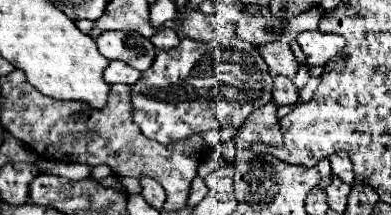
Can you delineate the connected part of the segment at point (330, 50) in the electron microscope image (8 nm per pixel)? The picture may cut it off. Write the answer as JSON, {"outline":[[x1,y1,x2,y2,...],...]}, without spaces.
{"outline":[[303,31,297,35,297,43,307,55,309,65,329,63,345,45,341,35,325,35,321,31]]}

